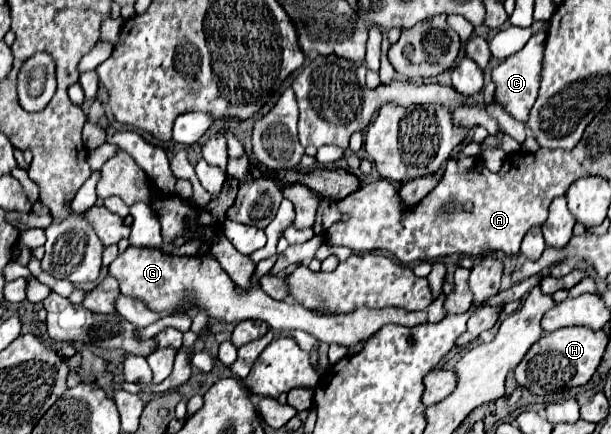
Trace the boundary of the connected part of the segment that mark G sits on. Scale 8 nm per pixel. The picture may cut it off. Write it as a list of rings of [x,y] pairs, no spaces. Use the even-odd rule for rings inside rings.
[[[128,247],[122,255],[118,255],[116,261],[110,265],[110,275],[116,277],[120,283],[122,295],[146,299],[148,307],[152,311],[164,311],[174,313],[186,305],[194,305],[200,311],[206,311],[210,317],[232,321],[244,321],[244,319],[260,319],[268,323],[274,331],[290,331],[290,329],[302,329],[310,335],[314,335],[320,343],[338,343],[344,347],[352,347],[360,343],[362,339],[368,341],[376,331],[380,331],[384,325],[404,325],[414,327],[422,323],[438,323],[446,317],[444,311],[444,293],[438,301],[430,303],[424,311],[404,311],[404,309],[388,309],[388,311],[376,311],[370,307],[358,307],[352,313],[318,313],[312,309],[302,307],[296,301],[272,301],[264,291],[256,291],[256,279],[252,279],[252,291],[240,289],[232,279],[228,279],[228,273],[208,255],[204,257],[180,257],[180,255],[168,255],[162,249],[150,249],[150,247]]]

